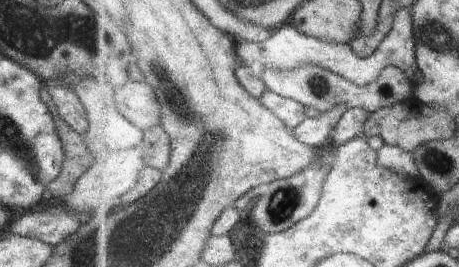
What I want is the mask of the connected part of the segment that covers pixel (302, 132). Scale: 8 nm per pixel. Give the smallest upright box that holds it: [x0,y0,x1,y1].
[294,104,349,149]

